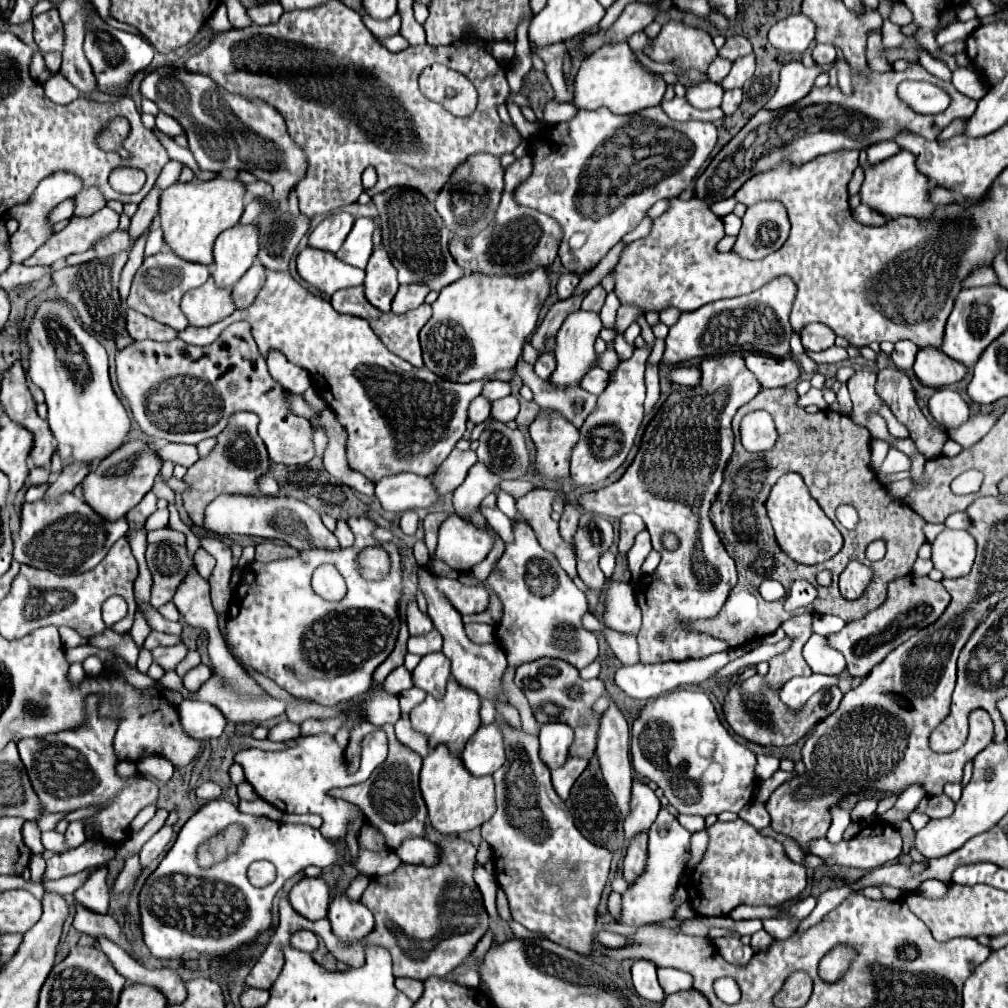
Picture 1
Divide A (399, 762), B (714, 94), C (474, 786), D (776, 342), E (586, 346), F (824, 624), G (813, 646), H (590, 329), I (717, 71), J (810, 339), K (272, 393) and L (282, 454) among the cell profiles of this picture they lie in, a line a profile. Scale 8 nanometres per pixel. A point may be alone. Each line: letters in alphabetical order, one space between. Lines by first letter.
A
B
C
D
E H
F
G
I
J
K L

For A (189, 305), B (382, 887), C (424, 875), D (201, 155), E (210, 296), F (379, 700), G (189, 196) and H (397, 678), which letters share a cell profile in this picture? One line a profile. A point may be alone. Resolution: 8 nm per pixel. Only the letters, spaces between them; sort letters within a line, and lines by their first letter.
A E
B C
D
F
G
H

